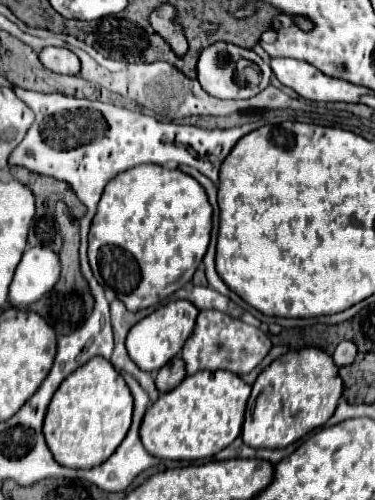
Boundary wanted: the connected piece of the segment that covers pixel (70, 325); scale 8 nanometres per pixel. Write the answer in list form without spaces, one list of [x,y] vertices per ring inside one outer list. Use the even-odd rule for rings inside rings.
[[[59,200],[57,206],[55,206],[55,210],[57,210],[55,218],[59,222],[61,238],[63,238],[63,248],[59,252],[59,258],[61,258],[61,278],[59,278],[59,282],[55,284],[55,288],[47,296],[43,296],[41,300],[37,300],[29,308],[35,310],[37,314],[41,314],[55,328],[55,332],[59,336],[63,336],[63,334],[69,334],[71,330],[75,330],[79,324],[83,324],[83,320],[87,320],[87,316],[93,310],[95,300],[91,296],[87,280],[83,278],[83,274],[79,270],[79,224],[71,218],[65,202]]]

